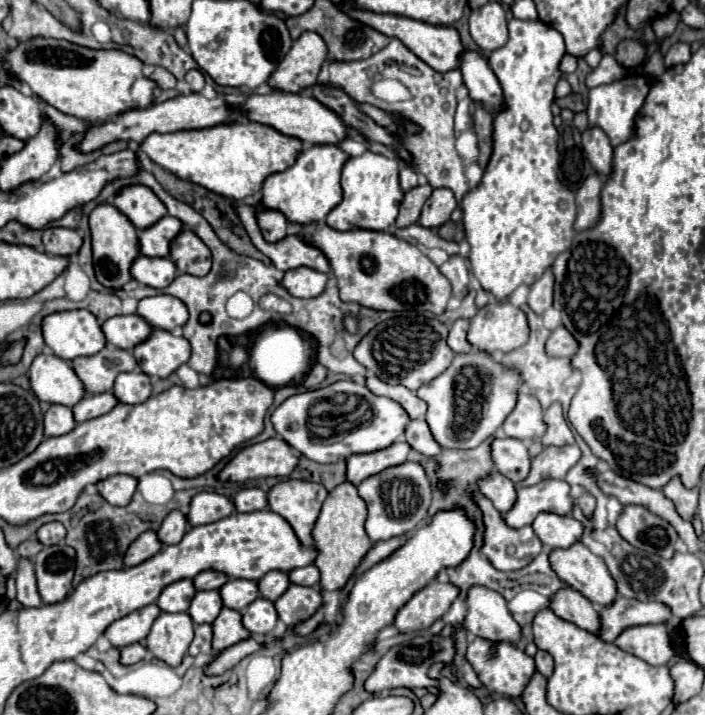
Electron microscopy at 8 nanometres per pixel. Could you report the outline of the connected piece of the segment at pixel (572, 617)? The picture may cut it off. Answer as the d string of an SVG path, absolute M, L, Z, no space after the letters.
M566 586L560 588L552 598L550 598L550 606L548 606L556 616L560 616L562 620L574 622L576 626L596 634L600 628L600 618L598 618L598 608L586 600L578 590Z

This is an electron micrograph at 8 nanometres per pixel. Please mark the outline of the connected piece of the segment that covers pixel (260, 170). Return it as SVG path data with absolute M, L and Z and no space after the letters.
M230 122L202 130L180 130L174 134L150 134L142 150L162 168L182 180L200 184L232 200L244 200L260 192L260 182L274 172L290 168L302 152L302 142L284 136L266 124Z

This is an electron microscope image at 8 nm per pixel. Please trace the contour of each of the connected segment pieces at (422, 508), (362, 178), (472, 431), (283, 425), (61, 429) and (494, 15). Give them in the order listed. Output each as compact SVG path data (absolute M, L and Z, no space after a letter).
M404 462L392 468L386 468L374 476L368 476L358 486L358 496L366 502L366 534L372 542L388 540L392 536L406 534L414 530L426 516L432 500L430 480L424 474L424 468L418 462Z
M366 150L362 156L348 158L342 168L342 202L330 210L326 216L326 224L334 230L388 230L396 216L398 206L404 198L404 192L398 186L398 162Z
M472 350L468 354L456 354L448 370L444 370L438 378L418 388L418 398L422 398L428 404L426 424L430 426L434 440L442 448L476 448L480 442L490 438L502 426L506 416L512 412L512 408L516 406L518 386L520 386L520 376L516 370L504 370L486 352Z
M340 380L326 388L306 390L286 398L272 412L270 420L276 434L302 456L320 464L330 464L350 454L374 452L390 446L404 434L408 414L398 402L374 396L366 386L352 380Z
M52 404L48 408L48 412L44 414L44 436L62 436L68 434L74 428L74 418L72 418L72 410L68 406L62 404Z
M488 2L486 6L472 10L470 16L472 40L486 52L498 50L508 42L506 16L498 2Z

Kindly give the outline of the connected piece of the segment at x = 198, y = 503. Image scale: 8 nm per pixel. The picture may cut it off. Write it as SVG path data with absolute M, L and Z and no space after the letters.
M200 492L192 498L190 510L186 514L190 526L202 526L218 522L234 512L232 500L226 496L220 496L216 492Z

